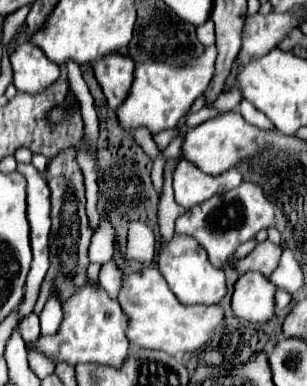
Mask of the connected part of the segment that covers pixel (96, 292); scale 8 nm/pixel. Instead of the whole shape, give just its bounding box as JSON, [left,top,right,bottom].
[29,279,129,365]

